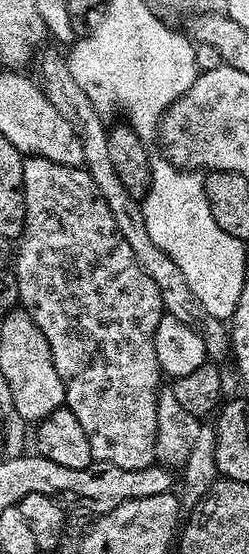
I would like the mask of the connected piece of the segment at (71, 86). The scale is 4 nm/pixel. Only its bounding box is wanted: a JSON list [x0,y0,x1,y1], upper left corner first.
[39,49,231,361]

